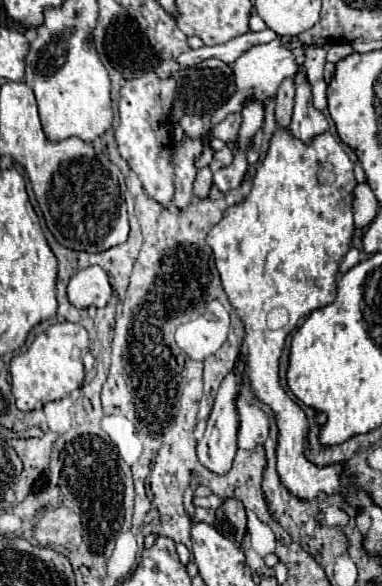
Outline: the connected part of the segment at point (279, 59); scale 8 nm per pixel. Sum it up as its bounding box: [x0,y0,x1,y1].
[211,40,297,128]

